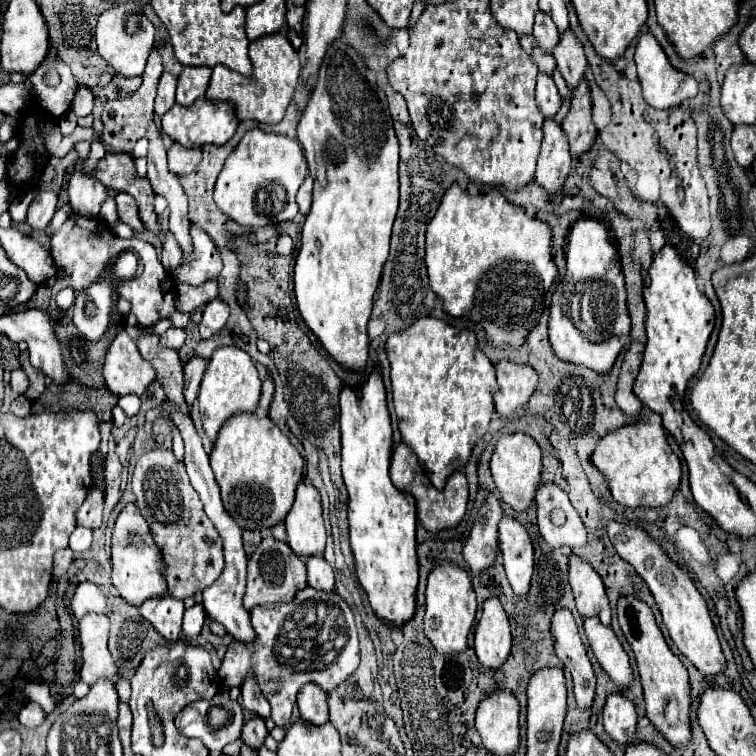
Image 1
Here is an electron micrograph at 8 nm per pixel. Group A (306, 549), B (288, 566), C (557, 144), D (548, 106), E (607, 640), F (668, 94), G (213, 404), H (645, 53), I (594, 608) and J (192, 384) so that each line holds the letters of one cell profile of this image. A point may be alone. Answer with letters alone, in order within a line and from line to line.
A
B
C
D
E
F H
G
I
J

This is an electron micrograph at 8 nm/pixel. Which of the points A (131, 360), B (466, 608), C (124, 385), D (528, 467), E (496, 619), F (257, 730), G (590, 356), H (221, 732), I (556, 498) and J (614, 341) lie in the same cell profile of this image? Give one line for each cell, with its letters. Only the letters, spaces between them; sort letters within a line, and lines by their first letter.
A C
B
D
E
F
G J
H
I

